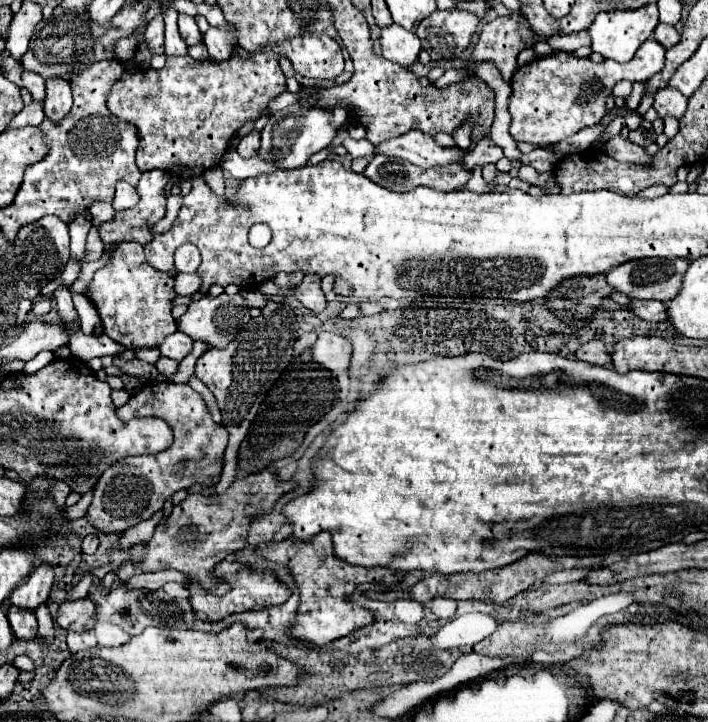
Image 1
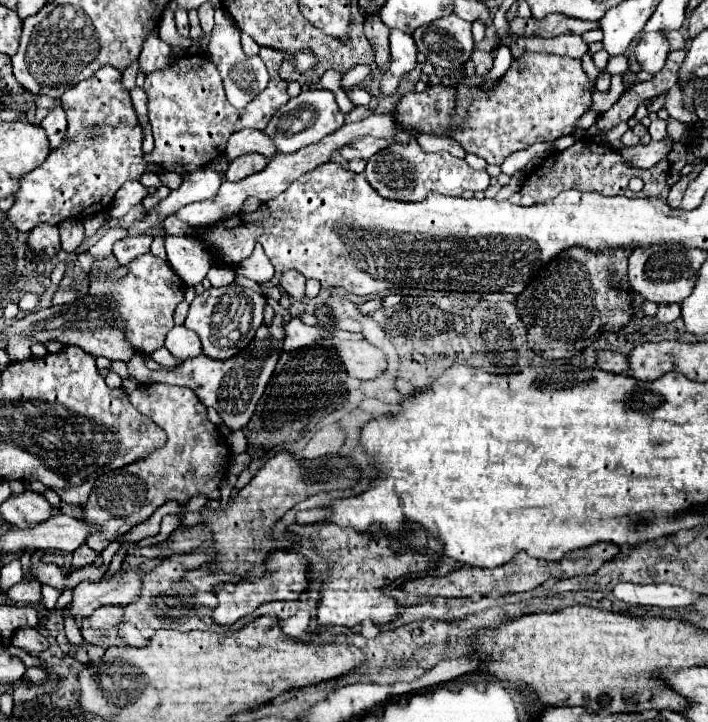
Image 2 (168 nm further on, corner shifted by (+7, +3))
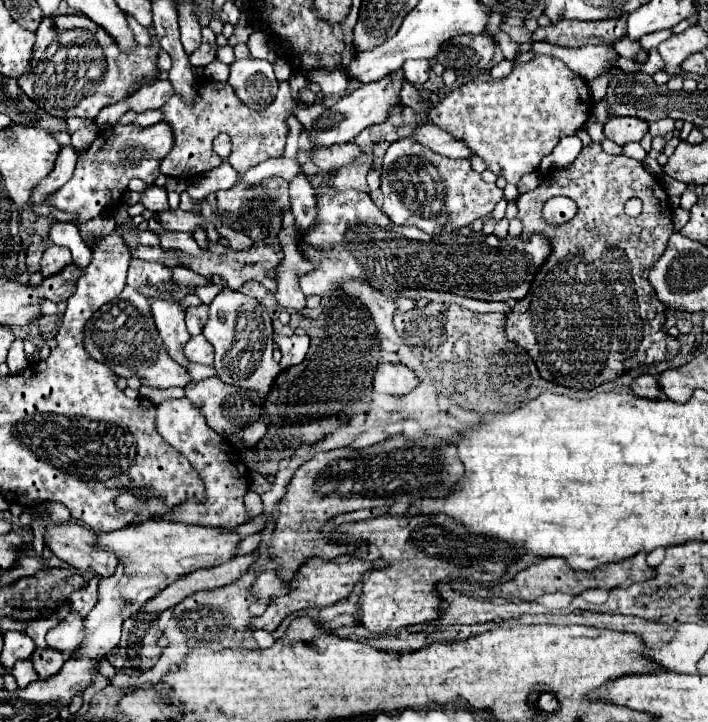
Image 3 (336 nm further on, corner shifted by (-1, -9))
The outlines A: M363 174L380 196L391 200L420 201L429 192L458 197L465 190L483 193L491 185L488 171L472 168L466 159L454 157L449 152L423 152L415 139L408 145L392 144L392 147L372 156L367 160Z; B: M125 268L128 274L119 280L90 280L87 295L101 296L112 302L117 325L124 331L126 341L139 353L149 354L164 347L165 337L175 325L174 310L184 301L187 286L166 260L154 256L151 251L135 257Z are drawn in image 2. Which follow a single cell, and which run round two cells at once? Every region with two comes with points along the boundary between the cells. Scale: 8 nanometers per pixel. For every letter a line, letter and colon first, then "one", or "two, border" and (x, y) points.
A: one
B: one

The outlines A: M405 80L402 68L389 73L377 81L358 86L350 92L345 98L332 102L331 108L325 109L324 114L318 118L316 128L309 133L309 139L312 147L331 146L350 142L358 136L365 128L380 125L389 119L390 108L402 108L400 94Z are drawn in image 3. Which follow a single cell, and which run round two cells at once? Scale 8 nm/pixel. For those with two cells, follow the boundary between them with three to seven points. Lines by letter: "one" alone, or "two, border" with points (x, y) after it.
A: one

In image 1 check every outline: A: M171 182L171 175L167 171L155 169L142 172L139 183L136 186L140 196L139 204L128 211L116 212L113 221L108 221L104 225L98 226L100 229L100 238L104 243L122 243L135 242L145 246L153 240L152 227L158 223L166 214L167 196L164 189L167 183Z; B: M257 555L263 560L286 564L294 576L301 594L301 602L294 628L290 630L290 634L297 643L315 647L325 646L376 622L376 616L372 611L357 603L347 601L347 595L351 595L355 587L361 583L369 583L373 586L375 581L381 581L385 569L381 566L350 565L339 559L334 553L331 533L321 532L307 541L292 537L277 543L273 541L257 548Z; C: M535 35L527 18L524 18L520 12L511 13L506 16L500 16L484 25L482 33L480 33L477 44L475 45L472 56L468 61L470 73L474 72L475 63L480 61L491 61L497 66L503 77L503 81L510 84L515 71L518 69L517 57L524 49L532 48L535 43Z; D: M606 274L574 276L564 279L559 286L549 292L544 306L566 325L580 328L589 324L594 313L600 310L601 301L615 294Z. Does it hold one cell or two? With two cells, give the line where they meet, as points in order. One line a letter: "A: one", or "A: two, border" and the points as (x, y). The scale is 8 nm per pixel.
A: one
B: one
C: one
D: one

